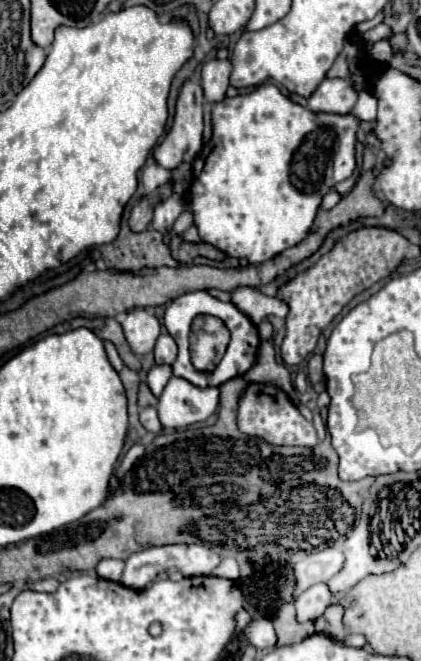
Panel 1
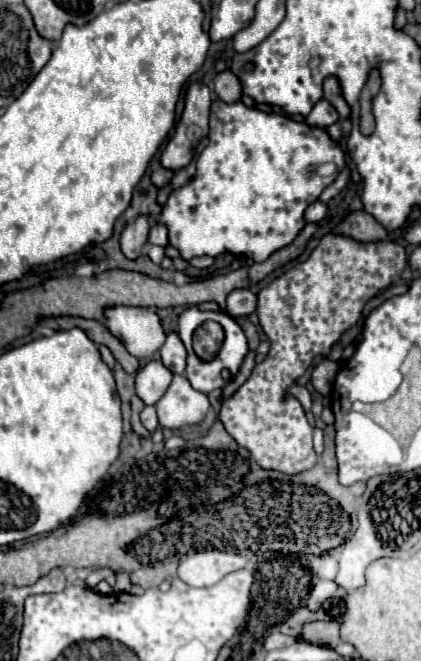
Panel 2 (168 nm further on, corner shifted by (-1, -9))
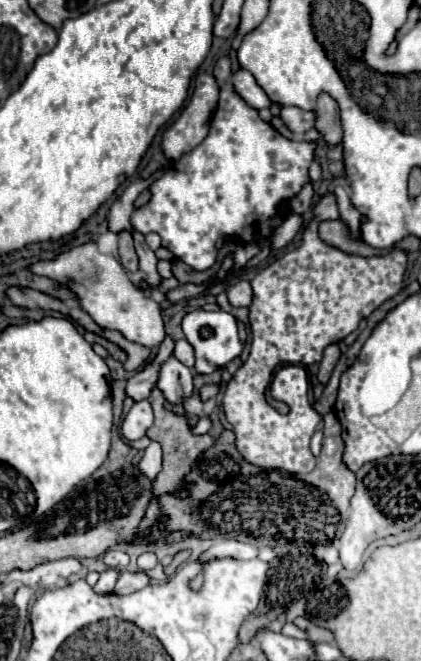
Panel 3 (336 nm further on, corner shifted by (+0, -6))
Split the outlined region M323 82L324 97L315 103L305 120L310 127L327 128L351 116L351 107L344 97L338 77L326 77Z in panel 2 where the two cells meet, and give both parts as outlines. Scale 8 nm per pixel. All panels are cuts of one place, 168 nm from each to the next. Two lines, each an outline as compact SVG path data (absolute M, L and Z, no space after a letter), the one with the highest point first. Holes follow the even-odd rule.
M326 77L323 82L323 99L327 99L330 104L334 105L335 109L339 111L339 115L341 118L350 117L351 107L344 97L338 77Z
M319 99L310 110L310 114L307 115L305 123L310 127L327 128L339 122L340 119L342 118L334 105L330 104L327 99Z

